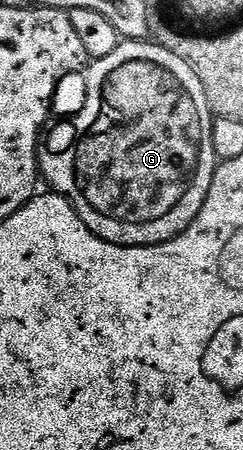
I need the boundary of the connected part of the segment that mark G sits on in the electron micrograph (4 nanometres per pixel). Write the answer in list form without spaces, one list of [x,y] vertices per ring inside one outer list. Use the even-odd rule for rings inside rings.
[[[124,40],[116,47],[114,54],[106,54],[106,58],[101,60],[92,60],[86,72],[87,76],[88,85],[84,88],[84,105],[81,106],[80,113],[73,120],[58,125],[49,136],[47,133],[39,149],[38,159],[43,183],[45,185],[48,183],[47,187],[51,191],[65,196],[78,210],[82,222],[86,222],[88,229],[106,242],[123,248],[149,248],[155,244],[170,242],[175,236],[181,236],[190,226],[190,222],[198,218],[214,182],[217,165],[200,164],[200,160],[211,161],[216,155],[212,141],[214,117],[206,102],[206,90],[202,90],[202,82],[198,82],[198,74],[194,74],[194,70],[190,70],[190,66],[182,62],[182,58],[177,58],[175,54],[170,54],[170,50],[148,40]]]

